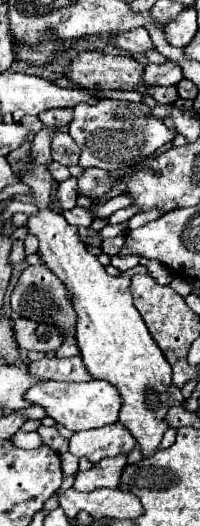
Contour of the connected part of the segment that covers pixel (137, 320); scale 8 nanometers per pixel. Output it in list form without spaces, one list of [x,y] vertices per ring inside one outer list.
[[[52,127],[40,129],[30,149],[30,163],[20,171],[18,177],[20,183],[30,187],[30,195],[34,197],[34,205],[38,207],[38,213],[28,219],[28,229],[40,241],[40,259],[68,287],[72,295],[74,309],[78,313],[76,337],[86,369],[92,373],[94,379],[104,379],[120,391],[120,423],[126,425],[126,429],[132,433],[142,455],[150,457],[158,449],[162,435],[168,429],[164,419],[168,407],[182,405],[184,399],[180,389],[172,389],[172,367],[164,359],[160,347],[148,333],[144,319],[132,303],[132,295],[128,291],[130,277],[110,277],[98,257],[94,257],[80,241],[78,227],[68,225],[64,215],[52,213],[50,209],[54,179],[48,171],[48,165],[52,163],[50,137],[54,131],[56,129]]]

